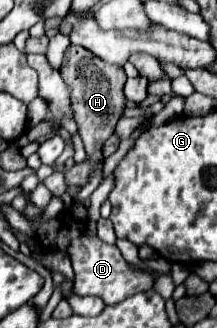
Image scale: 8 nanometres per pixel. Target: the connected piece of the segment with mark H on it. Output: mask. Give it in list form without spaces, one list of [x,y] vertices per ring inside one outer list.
[[[69,46],[61,64],[61,74],[71,88],[71,100],[73,100],[73,112],[75,112],[75,122],[79,126],[79,134],[85,146],[85,152],[89,156],[87,162],[75,164],[69,172],[65,172],[67,186],[83,186],[89,178],[89,172],[93,170],[93,164],[99,162],[101,156],[101,146],[103,142],[113,134],[117,120],[123,116],[125,110],[125,72],[119,66],[113,66],[109,62],[103,62],[101,58],[95,58],[89,50],[83,50],[79,46]]]

